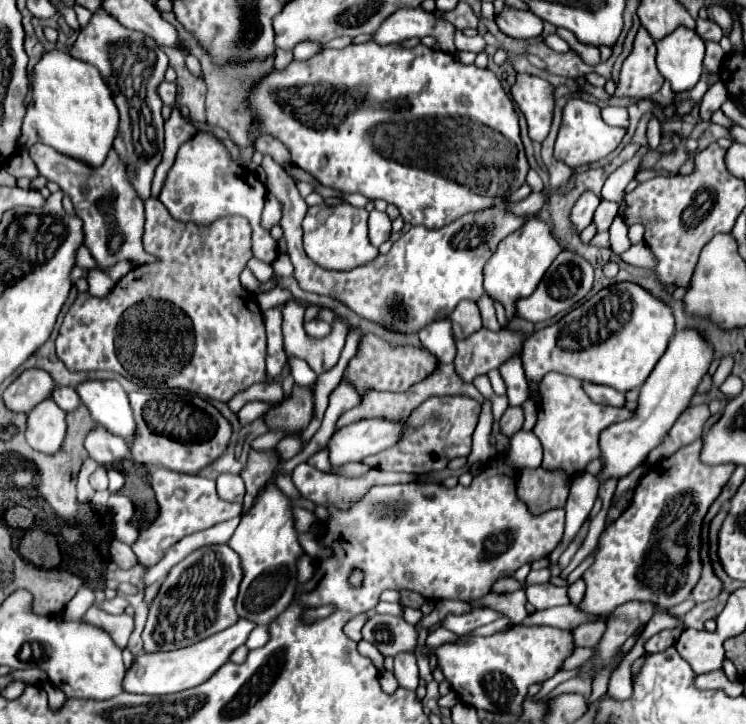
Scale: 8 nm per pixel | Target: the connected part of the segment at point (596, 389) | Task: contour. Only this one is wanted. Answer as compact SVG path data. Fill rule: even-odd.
M583 382L583 390L587 392L587 396L597 402L597 404L609 404L609 406L623 406L625 396L623 392L617 392L613 388L601 386L601 384L591 384L591 382Z

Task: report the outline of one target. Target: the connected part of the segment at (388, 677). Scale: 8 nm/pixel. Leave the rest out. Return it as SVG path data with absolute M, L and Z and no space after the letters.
M383 670L381 672L381 688L387 692L387 694L391 694L391 692L395 692L397 690L397 686L399 686L399 682L397 682L397 678L393 676L393 672L387 672L387 670Z

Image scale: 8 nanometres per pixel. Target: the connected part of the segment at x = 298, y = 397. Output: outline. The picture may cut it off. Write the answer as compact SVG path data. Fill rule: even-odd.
M295 386L291 398L273 406L265 414L265 418L273 430L297 432L297 430L307 428L307 424L311 420L311 410L313 410L313 396L311 396L309 388Z

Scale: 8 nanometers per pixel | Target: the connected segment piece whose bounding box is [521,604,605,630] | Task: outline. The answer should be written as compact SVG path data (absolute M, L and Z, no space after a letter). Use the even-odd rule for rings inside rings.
M567 604L567 606L557 606L557 608L549 608L549 610L535 612L533 616L527 616L521 624L523 626L541 626L541 624L547 624L547 626L563 628L563 630L573 630L579 624L587 622L587 620L603 620L603 618L605 616L601 616L601 618L585 616L583 612L577 610L577 606Z

